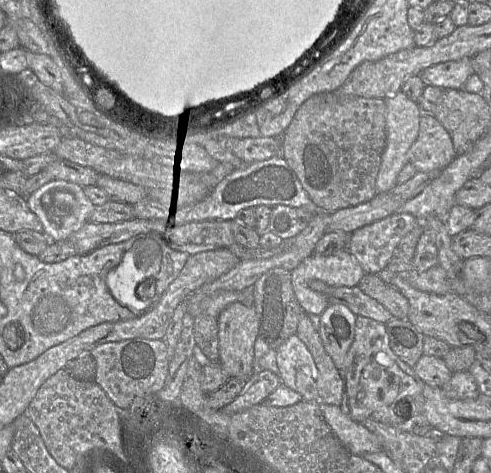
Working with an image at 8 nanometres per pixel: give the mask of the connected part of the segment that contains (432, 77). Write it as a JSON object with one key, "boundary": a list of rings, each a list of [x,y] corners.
{"boundary":[[[464,58],[428,67],[419,76],[428,86],[441,89],[463,89],[467,79],[473,73],[471,58]]]}

